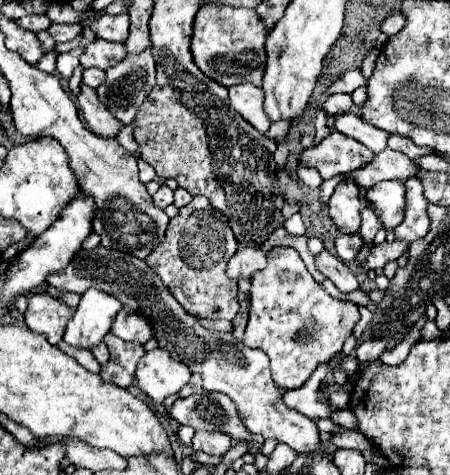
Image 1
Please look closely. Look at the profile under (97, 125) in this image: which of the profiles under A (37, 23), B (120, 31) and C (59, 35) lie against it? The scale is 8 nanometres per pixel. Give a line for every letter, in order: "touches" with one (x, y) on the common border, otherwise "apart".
A: apart
B: apart
C: apart

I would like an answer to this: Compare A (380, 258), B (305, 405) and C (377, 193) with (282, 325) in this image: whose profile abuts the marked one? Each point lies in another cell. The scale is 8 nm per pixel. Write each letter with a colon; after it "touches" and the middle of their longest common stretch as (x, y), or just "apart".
A: apart
B: touches (309, 378)
C: apart

